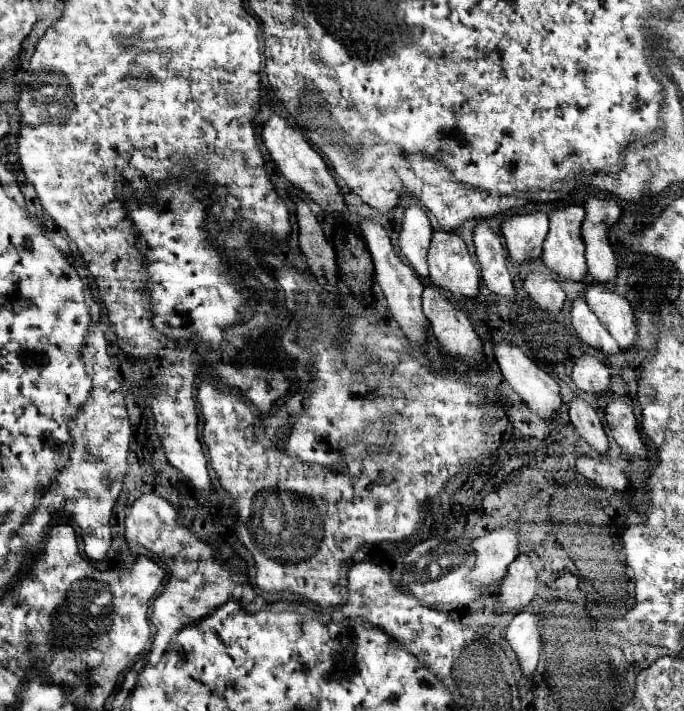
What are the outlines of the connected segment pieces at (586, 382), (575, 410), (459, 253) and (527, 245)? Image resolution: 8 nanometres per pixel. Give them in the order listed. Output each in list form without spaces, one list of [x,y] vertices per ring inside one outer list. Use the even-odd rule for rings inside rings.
[[[585,356],[585,358],[577,360],[573,374],[571,374],[571,380],[575,382],[575,386],[579,390],[593,392],[593,394],[603,394],[611,386],[609,368],[593,356]]]
[[[579,396],[571,400],[569,408],[571,424],[577,428],[581,438],[599,454],[599,456],[609,456],[609,438],[603,430],[603,424],[597,416],[597,412]]]
[[[433,232],[429,248],[431,282],[459,298],[479,294],[479,268],[473,264],[465,242],[455,232]]]
[[[545,212],[517,214],[503,220],[503,236],[513,264],[539,260],[543,254],[543,240],[549,232],[549,218]]]

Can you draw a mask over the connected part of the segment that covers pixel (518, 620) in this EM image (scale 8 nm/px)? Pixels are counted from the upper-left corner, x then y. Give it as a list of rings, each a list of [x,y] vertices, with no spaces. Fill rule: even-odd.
[[[517,616],[505,630],[505,640],[517,654],[523,676],[531,682],[541,658],[541,640],[539,640],[539,616]]]

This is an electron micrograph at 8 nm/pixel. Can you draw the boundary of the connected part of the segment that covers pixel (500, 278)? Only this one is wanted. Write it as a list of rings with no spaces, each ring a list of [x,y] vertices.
[[[479,220],[475,226],[475,248],[477,248],[477,260],[481,264],[483,282],[493,294],[499,294],[507,300],[515,300],[517,290],[513,286],[513,278],[507,272],[505,264],[505,248],[501,236],[493,234],[485,220]]]

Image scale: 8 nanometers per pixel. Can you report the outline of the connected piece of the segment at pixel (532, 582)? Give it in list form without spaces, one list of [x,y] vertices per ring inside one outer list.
[[[519,554],[511,566],[507,578],[499,584],[499,606],[495,608],[497,614],[519,612],[523,610],[537,592],[537,572],[531,566],[529,556]]]

